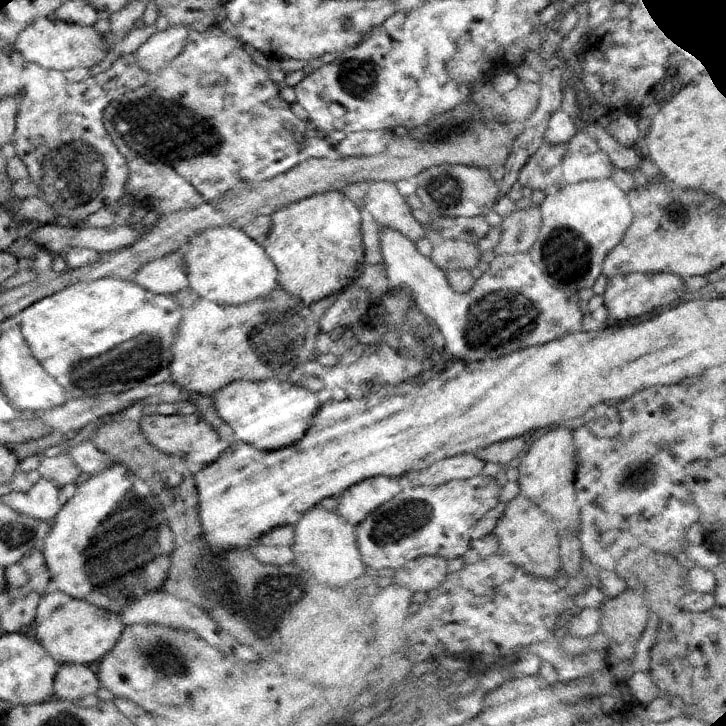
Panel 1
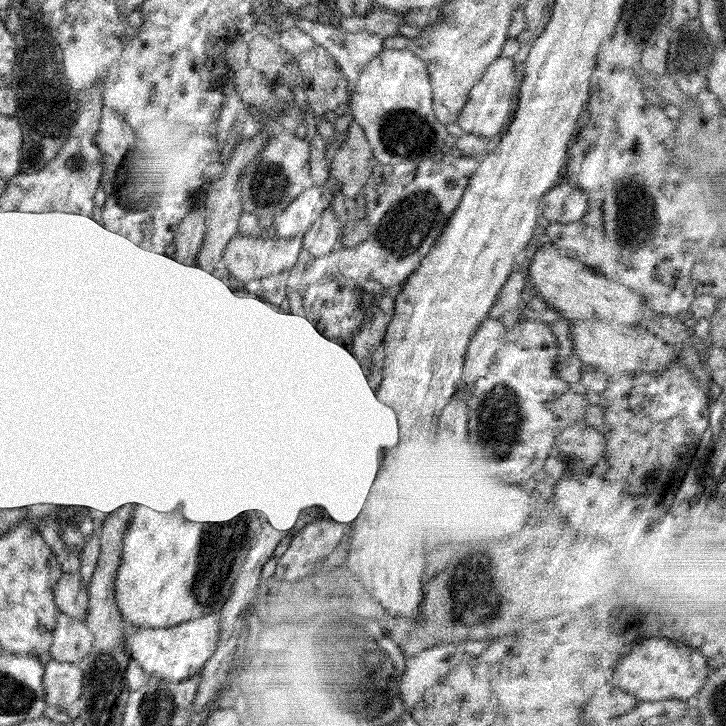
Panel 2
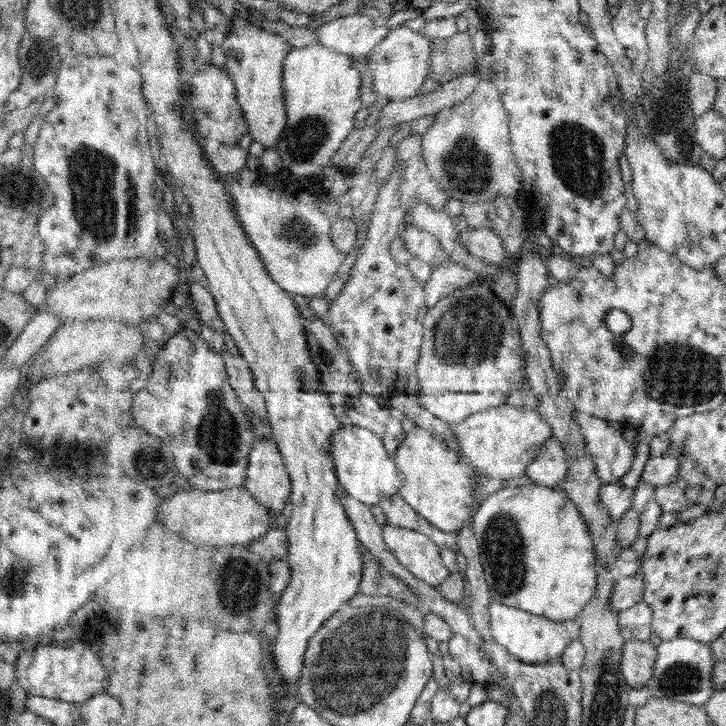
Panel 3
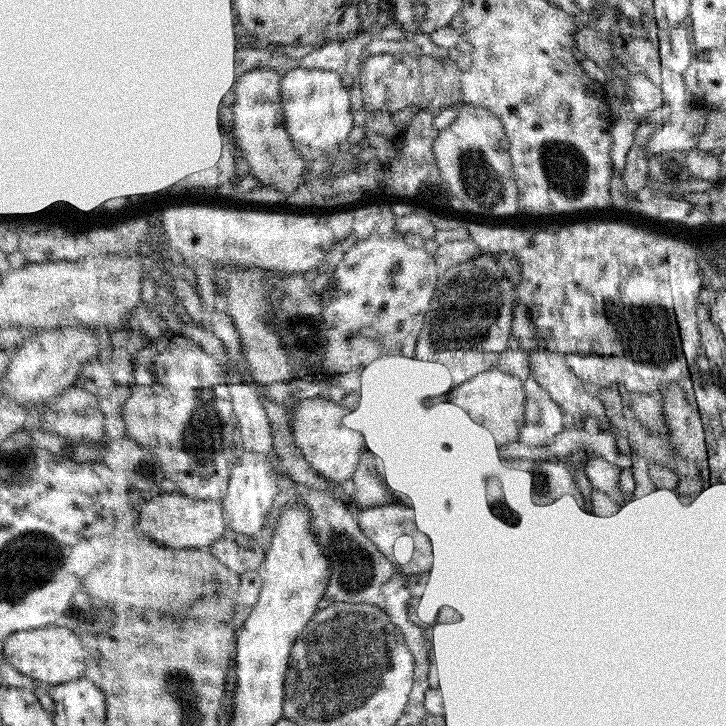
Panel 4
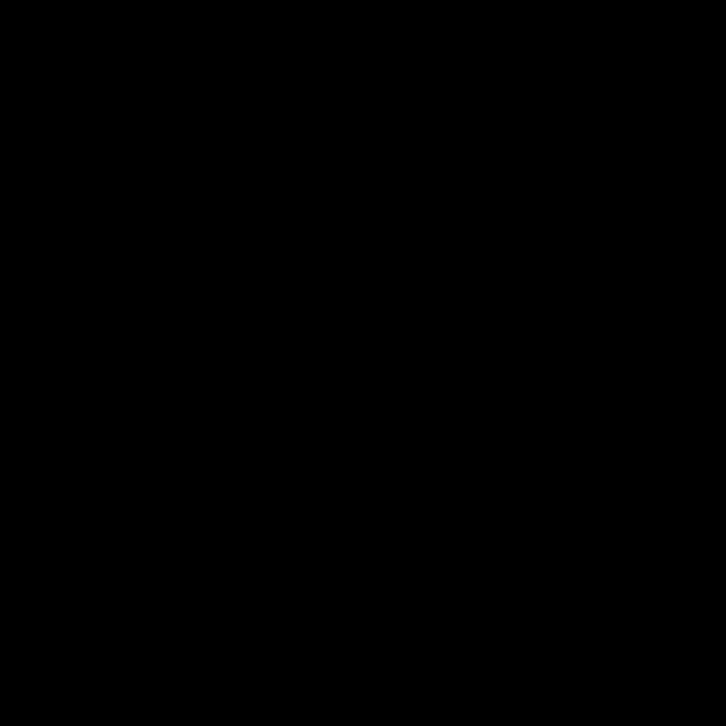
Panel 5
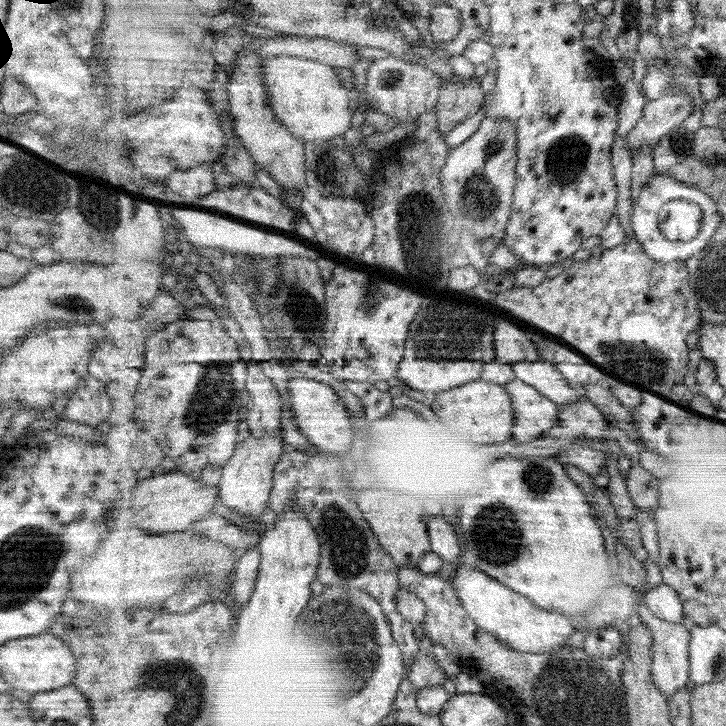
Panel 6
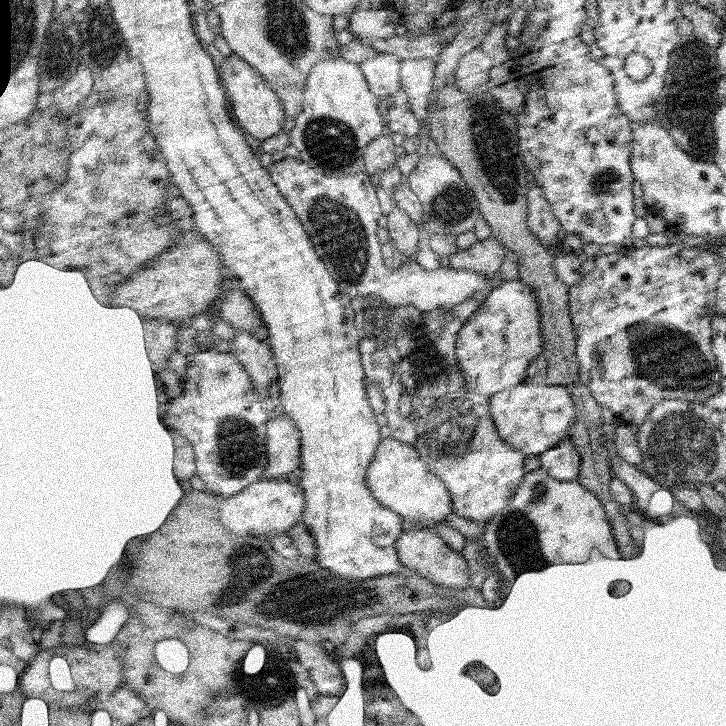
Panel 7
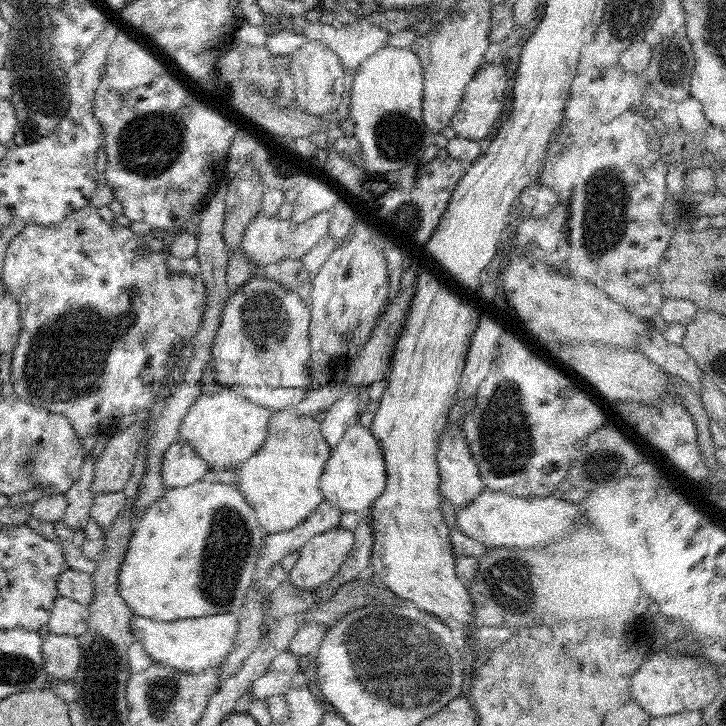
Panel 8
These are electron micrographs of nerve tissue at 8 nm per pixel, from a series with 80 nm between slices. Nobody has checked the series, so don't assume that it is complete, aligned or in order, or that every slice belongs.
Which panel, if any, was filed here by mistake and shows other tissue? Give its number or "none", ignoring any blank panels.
none

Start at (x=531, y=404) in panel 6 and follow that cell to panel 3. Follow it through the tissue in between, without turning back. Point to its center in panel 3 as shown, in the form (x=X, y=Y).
(x=551, y=468)

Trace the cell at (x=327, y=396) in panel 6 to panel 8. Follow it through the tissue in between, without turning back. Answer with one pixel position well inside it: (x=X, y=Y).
(x=356, y=471)

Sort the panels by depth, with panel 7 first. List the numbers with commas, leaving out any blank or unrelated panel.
7, 1, 2, 8, 3, 4, 6

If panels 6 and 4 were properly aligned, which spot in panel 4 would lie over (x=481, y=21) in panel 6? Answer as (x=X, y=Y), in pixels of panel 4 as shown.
(x=451, y=5)

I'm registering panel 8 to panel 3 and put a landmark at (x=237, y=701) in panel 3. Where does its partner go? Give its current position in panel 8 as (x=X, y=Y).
(x=524, y=698)

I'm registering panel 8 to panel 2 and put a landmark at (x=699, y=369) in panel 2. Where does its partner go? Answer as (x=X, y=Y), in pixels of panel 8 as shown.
(x=686, y=390)

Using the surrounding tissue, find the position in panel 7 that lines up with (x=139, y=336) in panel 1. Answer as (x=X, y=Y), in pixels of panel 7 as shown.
(x=528, y=518)

